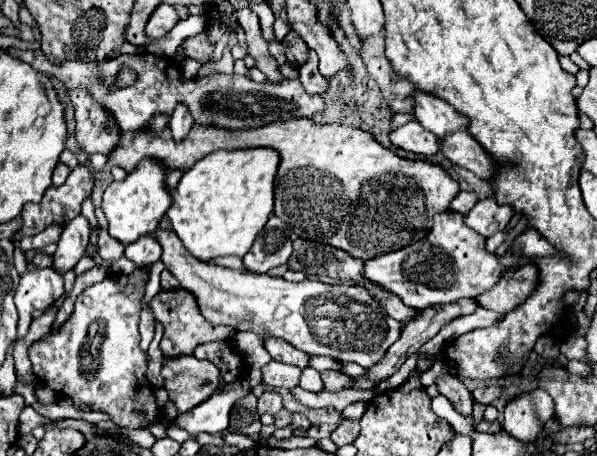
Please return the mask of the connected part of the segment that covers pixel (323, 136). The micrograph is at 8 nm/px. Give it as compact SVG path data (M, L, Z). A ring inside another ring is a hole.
M157 116L151 124L151 128L147 132L123 132L121 134L121 144L115 148L113 156L109 156L109 162L115 164L115 166L121 166L123 170L131 172L137 162L145 156L153 156L157 160L161 160L167 168L179 168L179 170L187 170L189 166L193 166L197 160L201 160L203 156L207 156L209 152L213 150L237 150L237 148L275 148L279 154L281 154L281 164L279 164L279 172L277 172L277 180L275 180L275 214L287 222L287 226L299 236L299 238L305 238L305 240L317 240L317 242L323 242L323 244L329 244L333 248L341 248L345 252L349 252L351 256L357 256L361 260L373 260L381 254L387 254L387 252L395 252L395 250L401 250L417 240L421 240L425 234L429 234L429 228L433 226L433 214L437 212L445 212L451 204L451 200L457 196L459 192L459 182L453 180L447 170L439 164L433 164L433 162L427 162L427 160L407 160L407 158L401 158L397 154L393 154L389 148L381 146L375 136L371 132L365 132L361 128L353 128L353 126L347 126L347 124L313 124L313 120L305 118L305 120L287 120L287 122L275 122L275 124L267 124L263 128L255 128L255 130L237 130L237 132L231 132L231 130L221 130L221 128L211 128L211 126L193 126L189 136L181 142L181 144L175 144L173 138L171 138L171 130L169 130L169 120L165 116Z

